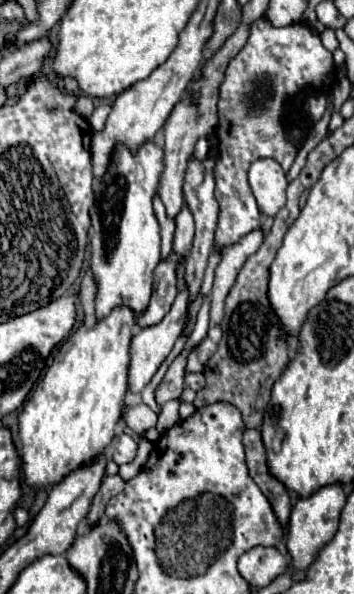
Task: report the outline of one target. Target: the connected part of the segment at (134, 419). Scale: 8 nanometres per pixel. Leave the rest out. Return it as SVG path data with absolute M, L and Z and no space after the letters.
M138 404L134 408L124 408L124 418L126 418L126 424L136 432L136 434L144 434L148 428L154 428L156 426L156 420L158 420L158 414L148 408L146 404Z

